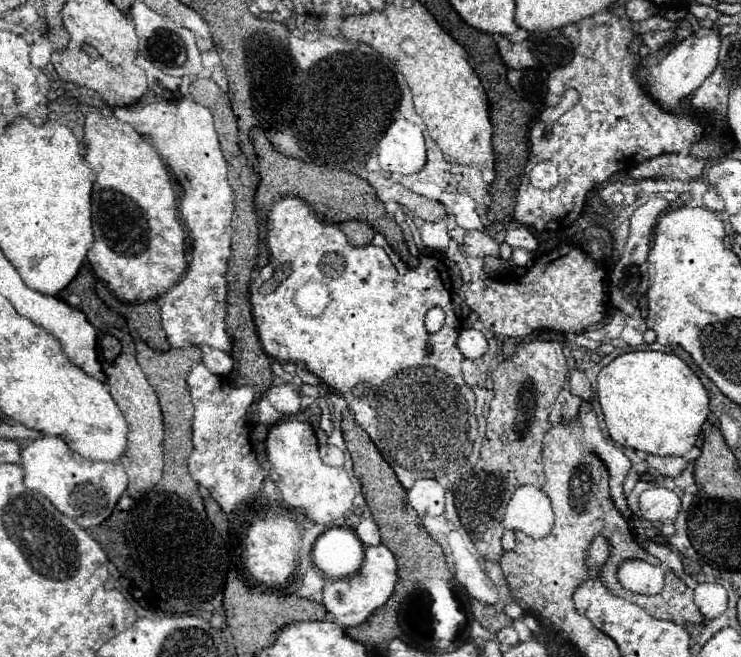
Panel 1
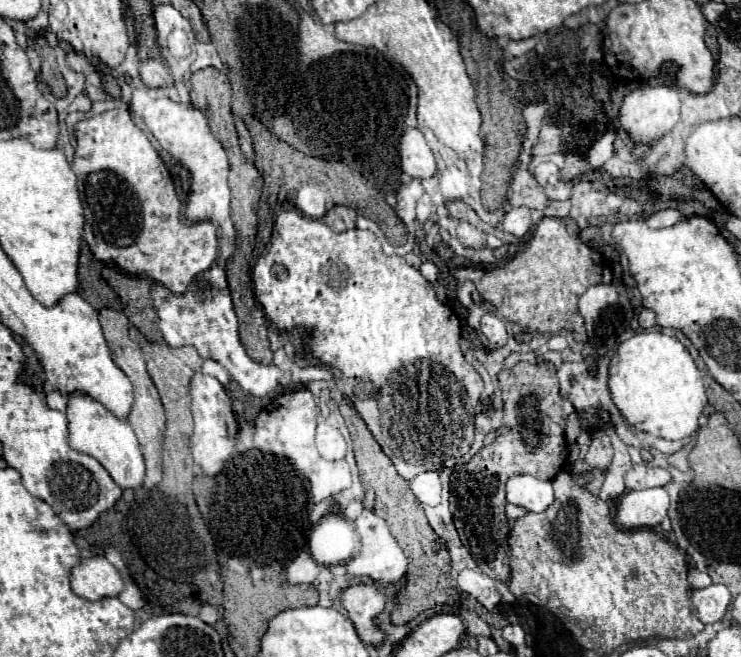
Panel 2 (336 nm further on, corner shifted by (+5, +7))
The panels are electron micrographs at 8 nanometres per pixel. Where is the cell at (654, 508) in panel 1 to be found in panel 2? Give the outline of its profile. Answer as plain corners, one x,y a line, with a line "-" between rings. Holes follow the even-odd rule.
663,487
627,491
619,497
615,523
623,529
655,527
667,517
669,495

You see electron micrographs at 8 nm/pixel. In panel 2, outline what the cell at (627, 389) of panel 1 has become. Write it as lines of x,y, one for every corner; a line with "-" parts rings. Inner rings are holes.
661,331
633,335
619,345
609,365
611,397
625,419
635,429
671,441
685,439
697,431
697,419
707,405
705,377
713,379
704,361
693,361
685,345

